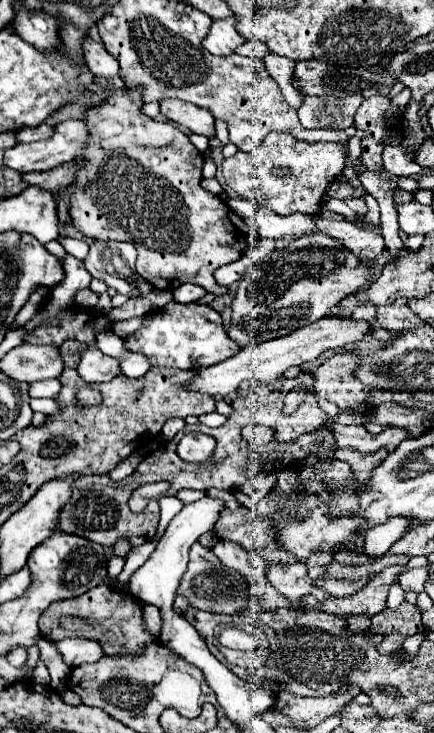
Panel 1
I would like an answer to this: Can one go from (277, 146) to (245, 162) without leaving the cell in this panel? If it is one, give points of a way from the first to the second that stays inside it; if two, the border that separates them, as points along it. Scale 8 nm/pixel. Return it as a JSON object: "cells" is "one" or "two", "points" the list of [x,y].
{"cells":"one","points":[[261,155]]}

